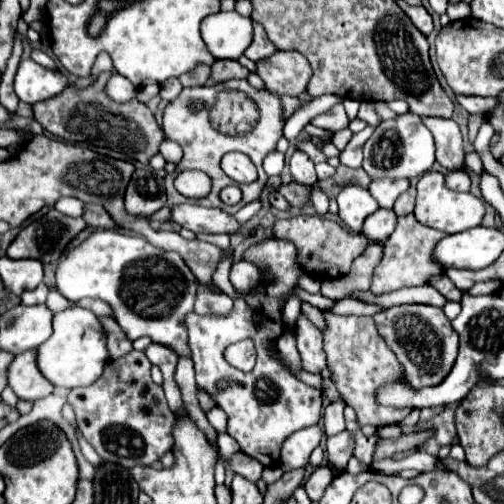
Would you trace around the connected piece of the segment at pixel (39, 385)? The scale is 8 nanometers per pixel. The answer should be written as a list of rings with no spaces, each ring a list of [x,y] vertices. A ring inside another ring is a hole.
[[[35,351],[15,355],[7,369],[7,385],[19,399],[25,401],[37,401],[53,391],[53,385],[37,369]]]

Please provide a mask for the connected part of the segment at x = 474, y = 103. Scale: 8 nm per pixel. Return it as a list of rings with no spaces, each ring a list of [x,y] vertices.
[[[457,95],[459,105],[469,111],[471,115],[487,115],[491,109],[495,109],[499,103],[495,103],[495,97],[465,97],[465,95]]]

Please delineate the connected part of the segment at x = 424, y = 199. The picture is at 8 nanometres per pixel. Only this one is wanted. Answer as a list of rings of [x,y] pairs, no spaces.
[[[425,173],[417,183],[417,205],[415,205],[413,213],[415,213],[417,221],[427,227],[439,229],[443,233],[459,233],[459,231],[477,227],[485,215],[485,207],[471,193],[449,191],[443,183],[441,173]]]

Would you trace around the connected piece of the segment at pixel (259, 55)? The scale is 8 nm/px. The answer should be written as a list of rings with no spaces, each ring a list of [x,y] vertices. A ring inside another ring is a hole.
[[[253,21],[253,41],[251,41],[251,45],[247,47],[245,55],[247,55],[251,61],[261,61],[261,59],[269,57],[269,55],[275,53],[275,51],[277,51],[277,49],[275,49],[275,45],[269,41],[263,25],[257,23],[257,21]]]

